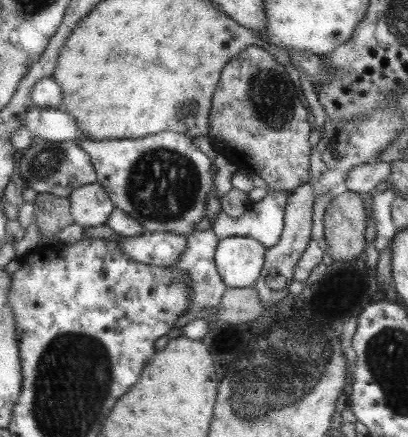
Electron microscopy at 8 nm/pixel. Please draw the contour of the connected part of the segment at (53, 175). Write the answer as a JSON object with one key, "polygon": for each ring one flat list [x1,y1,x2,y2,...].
{"polygon":[[34,137,31,146,22,152,18,173,29,188,41,194,52,194,55,198,69,197,76,188,98,182,98,172,92,165,90,154,76,141,51,142]]}

